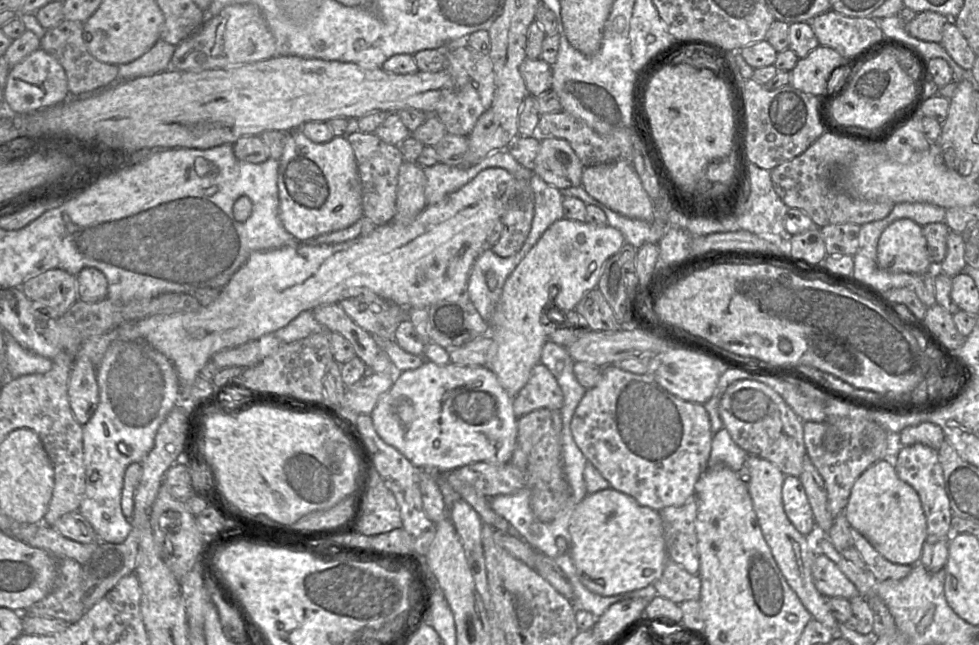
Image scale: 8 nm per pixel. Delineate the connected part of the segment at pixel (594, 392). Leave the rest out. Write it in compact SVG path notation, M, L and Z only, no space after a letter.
M613 364L602 368L601 376L597 384L584 394L573 414L571 431L578 448L587 460L591 462L609 482L610 488L622 492L635 499L640 505L656 511L660 511L669 506L684 504L689 497L693 495L695 484L701 474L708 469L713 432L711 431L710 419L704 406L700 403L683 400L671 394L649 374L634 374L624 371Z

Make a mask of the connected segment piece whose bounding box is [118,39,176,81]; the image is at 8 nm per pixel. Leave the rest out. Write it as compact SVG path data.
M159 39L154 46L132 62L118 65L118 77L125 81L143 76L151 76L170 69L176 46Z

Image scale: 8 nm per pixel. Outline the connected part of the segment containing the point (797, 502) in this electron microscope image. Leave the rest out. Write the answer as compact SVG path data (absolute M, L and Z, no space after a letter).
M785 475L782 486L784 512L792 525L805 537L816 527L813 512L799 477Z

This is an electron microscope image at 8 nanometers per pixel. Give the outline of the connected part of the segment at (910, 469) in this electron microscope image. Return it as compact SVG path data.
M921 443L904 446L898 454L895 470L899 479L913 487L919 495L927 523L926 543L950 540L953 532L952 512L945 491L943 469L938 460L938 451Z

